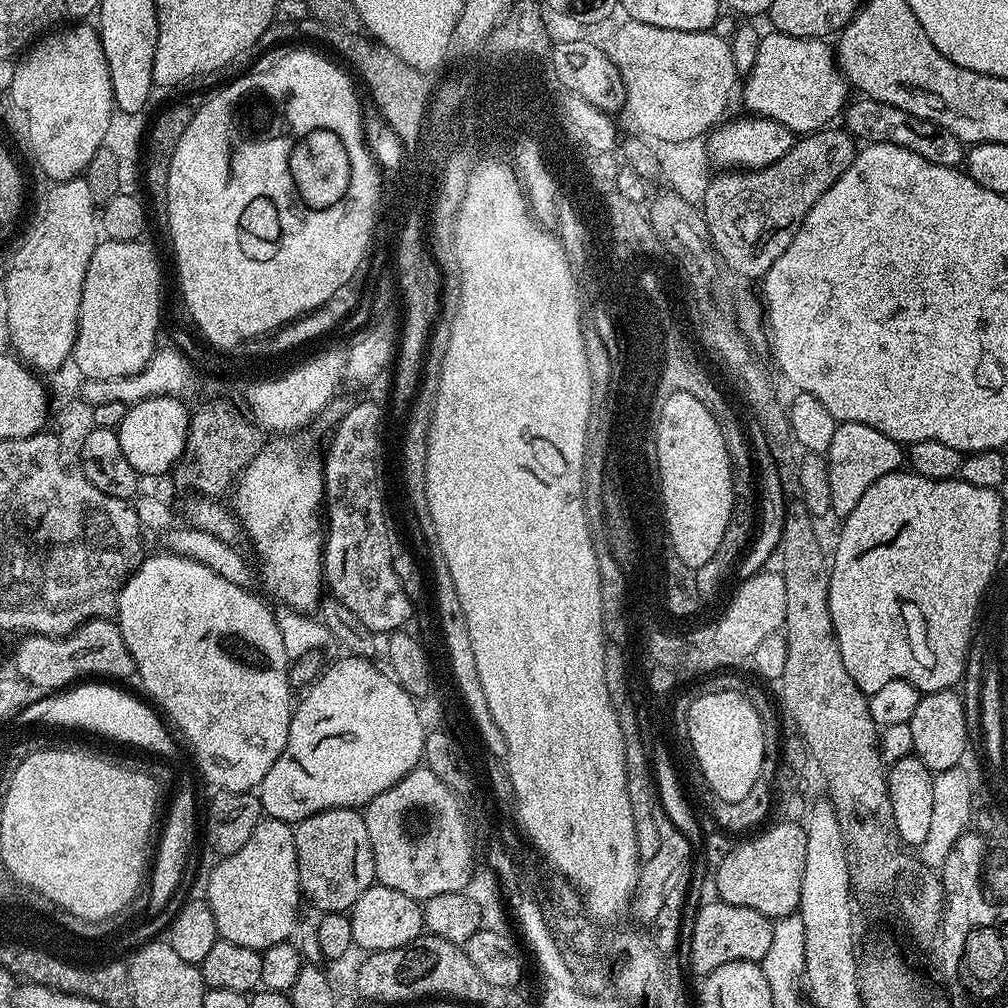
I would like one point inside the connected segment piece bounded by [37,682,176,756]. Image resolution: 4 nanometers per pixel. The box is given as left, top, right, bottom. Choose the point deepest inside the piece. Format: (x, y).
(99, 707)

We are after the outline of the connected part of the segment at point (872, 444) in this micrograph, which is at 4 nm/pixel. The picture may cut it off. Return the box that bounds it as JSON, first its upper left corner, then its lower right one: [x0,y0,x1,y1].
[826,422,906,518]

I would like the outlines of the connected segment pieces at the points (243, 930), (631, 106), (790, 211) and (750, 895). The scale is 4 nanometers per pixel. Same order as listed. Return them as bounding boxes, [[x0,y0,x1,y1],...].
[[206,819,302,950],[610,19,738,142],[702,126,858,281],[715,823,806,918]]

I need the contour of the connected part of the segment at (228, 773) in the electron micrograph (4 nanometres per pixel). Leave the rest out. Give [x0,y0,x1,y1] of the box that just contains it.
[115,551,294,792]

